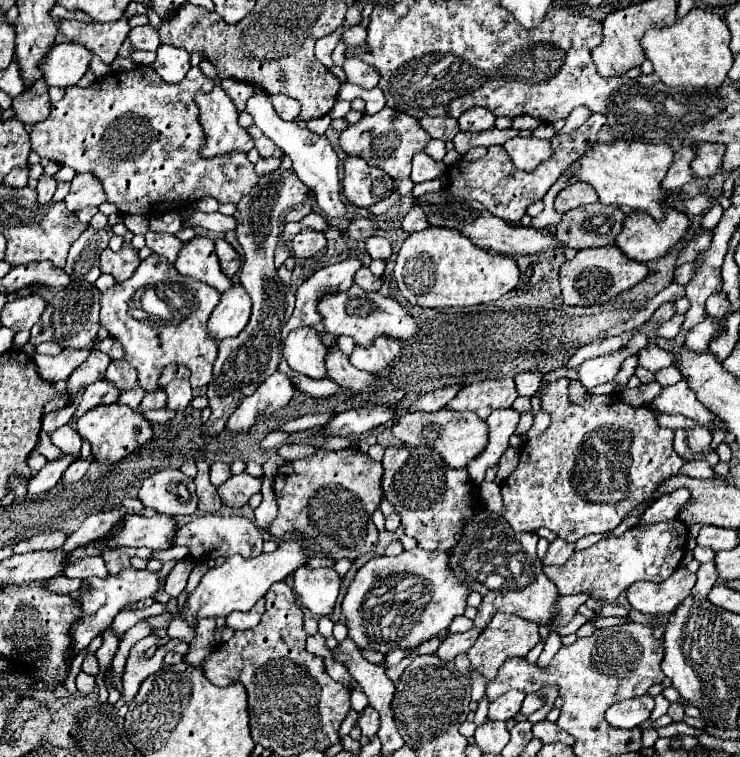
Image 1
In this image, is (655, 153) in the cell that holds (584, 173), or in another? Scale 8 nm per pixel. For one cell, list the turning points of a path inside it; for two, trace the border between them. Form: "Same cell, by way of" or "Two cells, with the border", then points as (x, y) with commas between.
Same cell, by way of (609, 168)

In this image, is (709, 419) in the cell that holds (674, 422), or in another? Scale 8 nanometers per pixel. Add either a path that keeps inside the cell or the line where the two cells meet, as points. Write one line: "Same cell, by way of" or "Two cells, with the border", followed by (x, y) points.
Two cells, with the border (652, 402), (654, 406), (662, 413), (669, 415), (686, 416), (687, 418), (690, 418), (691, 420), (697, 422), (697, 424), (699, 424), (700, 426)

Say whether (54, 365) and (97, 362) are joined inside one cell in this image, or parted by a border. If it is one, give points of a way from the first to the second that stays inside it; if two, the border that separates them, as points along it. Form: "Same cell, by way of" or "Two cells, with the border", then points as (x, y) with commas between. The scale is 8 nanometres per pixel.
Two cells, with the border (68, 380), (69, 376), (71, 376), (71, 374), (89, 357), (89, 354), (95, 348)

